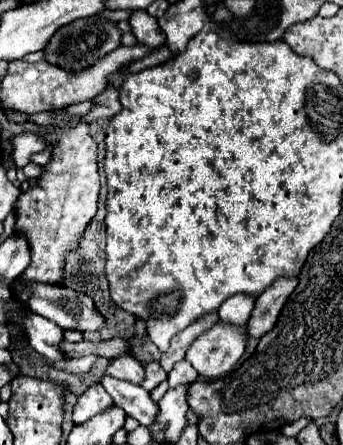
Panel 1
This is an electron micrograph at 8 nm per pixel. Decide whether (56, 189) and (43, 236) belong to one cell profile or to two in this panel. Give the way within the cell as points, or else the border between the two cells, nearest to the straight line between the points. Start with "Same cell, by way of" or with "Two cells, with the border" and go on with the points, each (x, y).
Same cell, by way of (54, 213)

